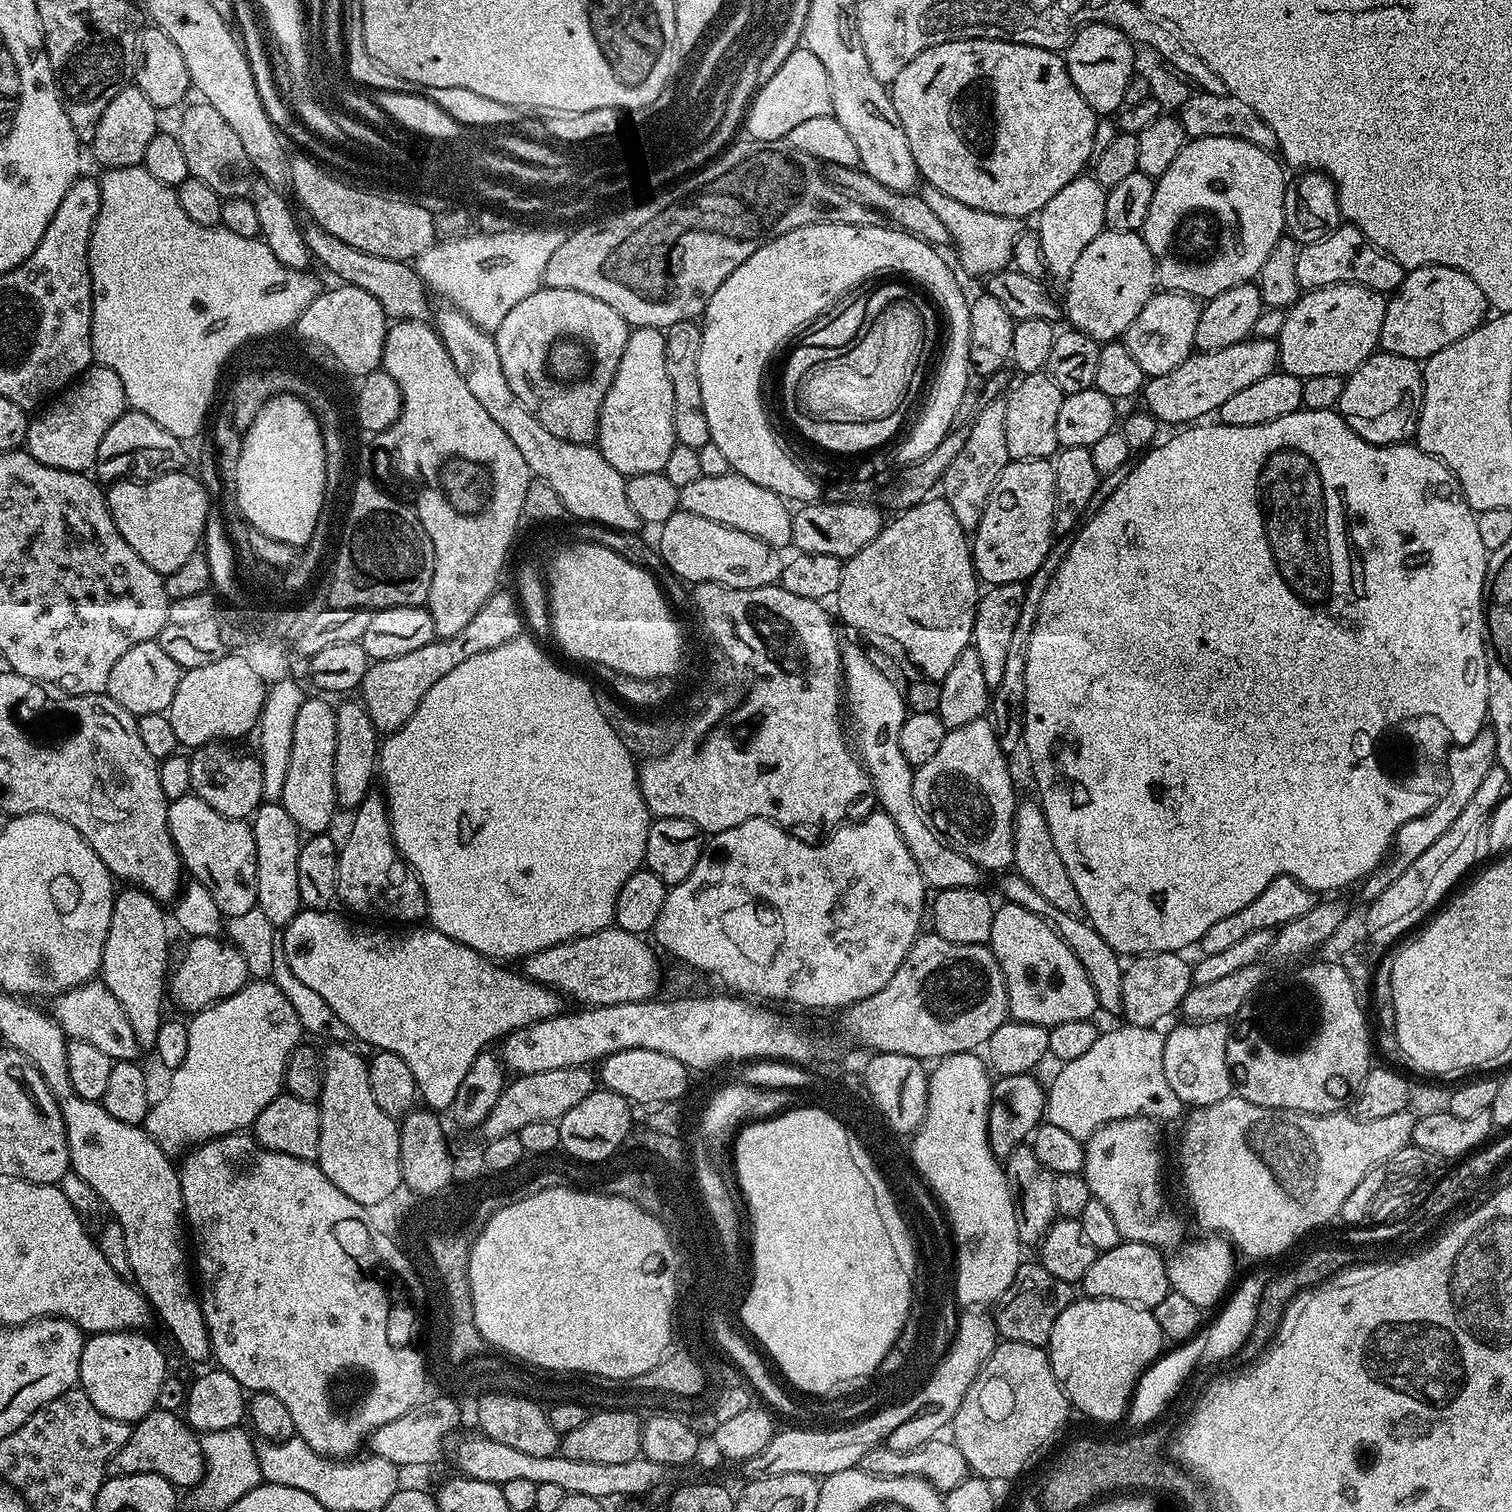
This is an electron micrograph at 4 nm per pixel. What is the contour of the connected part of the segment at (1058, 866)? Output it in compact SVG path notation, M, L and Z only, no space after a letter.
M1021 799L1015 810L1015 842L1013 869L1026 882L1034 886L1047 901L1062 910L1063 913L1079 917L1083 913L1082 898L1078 898L1078 890L1074 890L1074 882L1064 873L1062 857L1058 855L1058 846L1054 846L1054 838L1050 838L1050 830L1046 822L1046 814L1035 799Z

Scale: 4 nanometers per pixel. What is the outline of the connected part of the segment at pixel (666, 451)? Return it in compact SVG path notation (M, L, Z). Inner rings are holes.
M632 328L628 333L626 350L622 350L622 362L618 362L618 370L614 374L614 382L610 382L610 390L606 390L606 398L600 407L600 421L596 423L596 439L602 458L614 466L625 478L638 474L663 472L666 458L670 458L670 450L674 450L676 435L674 434L674 390L670 386L670 374L666 374L666 346L664 345L664 332L659 328Z

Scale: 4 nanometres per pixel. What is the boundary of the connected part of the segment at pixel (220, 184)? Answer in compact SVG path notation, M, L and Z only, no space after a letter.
M203 102L191 104L183 109L185 112L180 116L178 129L182 154L186 154L189 176L206 182L206 186L210 186L210 190L214 190L222 198L248 196L252 191L253 177L248 176L250 165L241 139L227 124L226 118L222 118L222 114L214 110L214 106Z

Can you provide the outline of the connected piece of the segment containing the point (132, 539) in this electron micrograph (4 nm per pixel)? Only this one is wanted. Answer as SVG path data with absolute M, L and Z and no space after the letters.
M188 470L171 472L153 480L117 480L107 489L106 495L118 534L130 542L134 554L154 571L167 574L178 570L178 566L201 547L210 501L207 490Z

